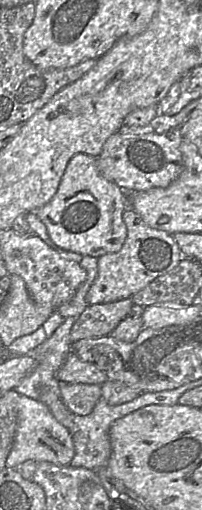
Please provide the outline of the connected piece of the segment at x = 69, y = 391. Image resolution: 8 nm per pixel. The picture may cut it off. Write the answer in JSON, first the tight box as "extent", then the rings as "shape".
{"extent":[60,383,102,415],"shape":[[[60,383],[61,397],[66,406],[78,415],[88,415],[101,399],[102,385],[84,383]]]}

